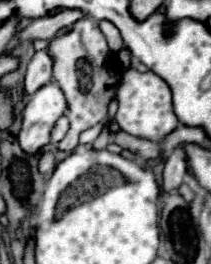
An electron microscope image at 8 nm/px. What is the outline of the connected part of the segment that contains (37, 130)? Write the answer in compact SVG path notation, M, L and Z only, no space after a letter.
M49 83L33 93L27 107L23 109L23 123L17 135L19 147L27 155L39 155L41 149L51 141L51 131L65 111L67 99L59 85Z

